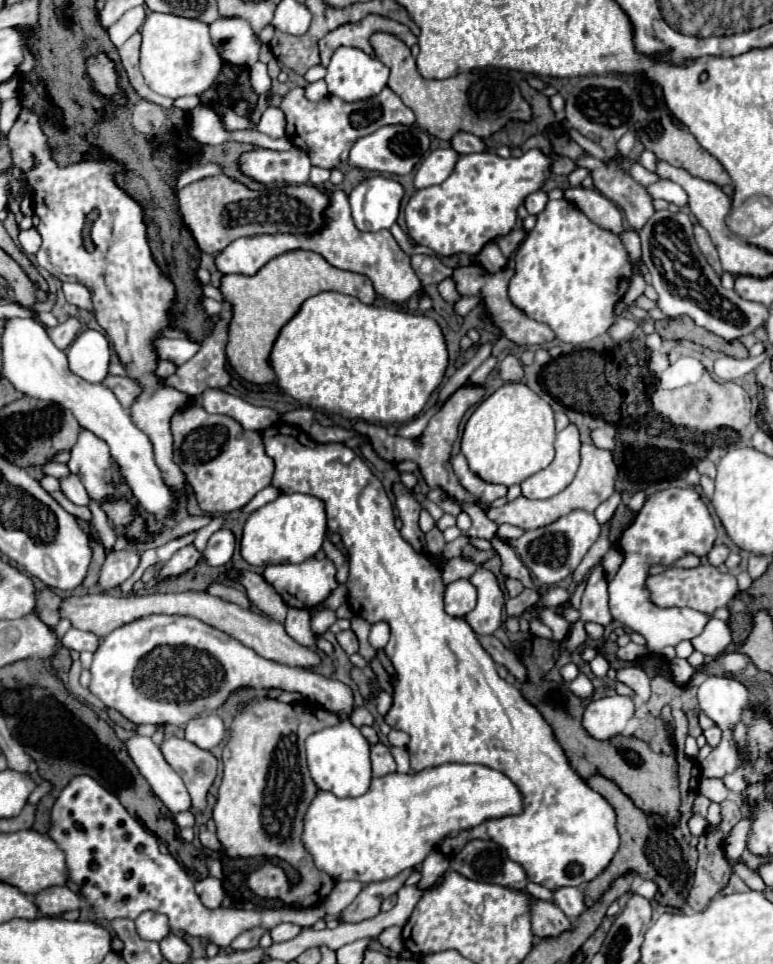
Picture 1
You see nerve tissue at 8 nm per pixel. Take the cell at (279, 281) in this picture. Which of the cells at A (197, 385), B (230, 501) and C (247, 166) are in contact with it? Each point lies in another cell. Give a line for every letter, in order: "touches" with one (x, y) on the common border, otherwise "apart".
A: touches (227, 329)
B: apart
C: apart

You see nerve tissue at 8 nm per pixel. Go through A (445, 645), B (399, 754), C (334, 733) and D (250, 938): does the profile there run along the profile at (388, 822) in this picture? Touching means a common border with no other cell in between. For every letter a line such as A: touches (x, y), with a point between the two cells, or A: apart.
A: touches (487, 767)
B: touches (403, 772)
C: touches (347, 796)
D: apart

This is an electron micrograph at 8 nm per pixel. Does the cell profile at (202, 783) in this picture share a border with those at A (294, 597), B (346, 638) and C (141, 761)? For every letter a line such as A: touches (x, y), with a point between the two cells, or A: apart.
A: apart
B: apart
C: touches (176, 772)

